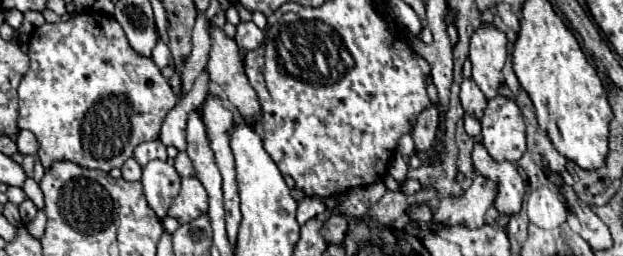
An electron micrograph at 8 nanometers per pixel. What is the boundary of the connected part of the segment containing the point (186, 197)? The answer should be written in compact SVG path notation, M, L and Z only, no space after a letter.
M184 177L182 191L174 199L168 215L178 223L190 223L208 211L208 195L198 177Z

